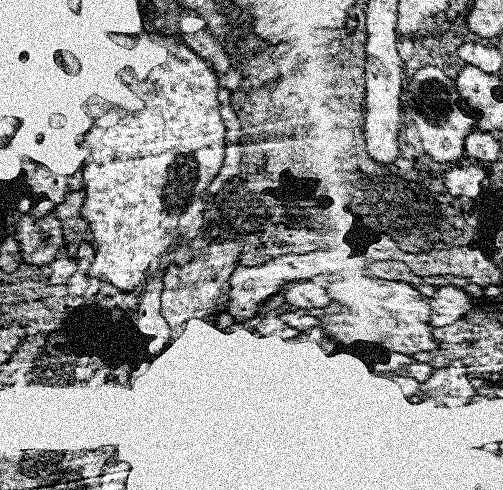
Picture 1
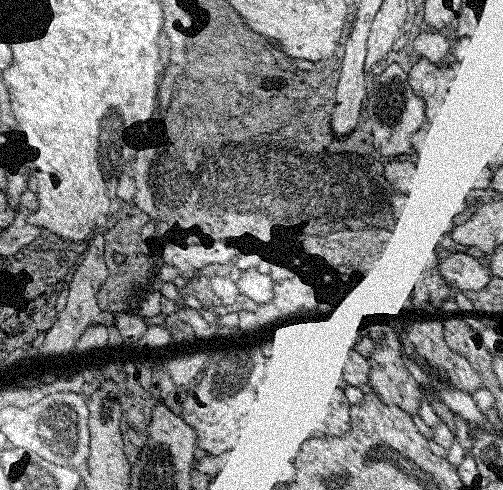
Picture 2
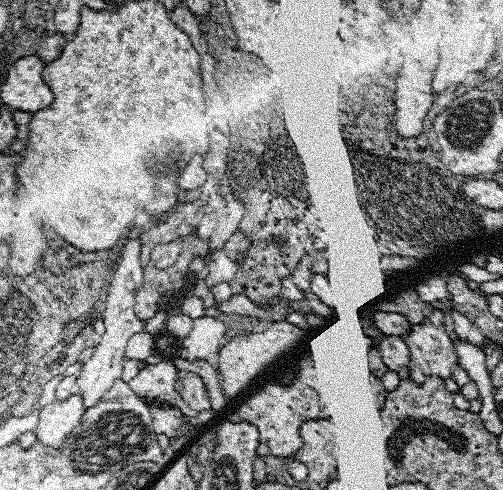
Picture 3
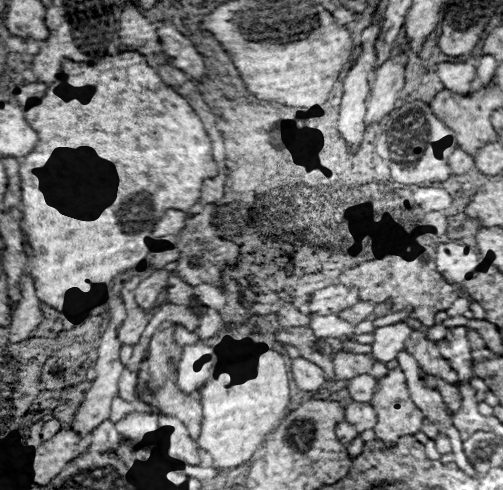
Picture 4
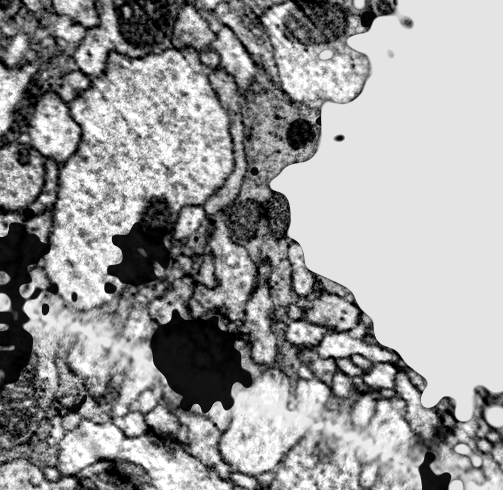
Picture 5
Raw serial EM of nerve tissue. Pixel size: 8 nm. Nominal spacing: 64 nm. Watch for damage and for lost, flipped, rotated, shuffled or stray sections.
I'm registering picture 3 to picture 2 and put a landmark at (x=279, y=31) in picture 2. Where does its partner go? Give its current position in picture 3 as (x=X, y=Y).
(x=258, y=37)

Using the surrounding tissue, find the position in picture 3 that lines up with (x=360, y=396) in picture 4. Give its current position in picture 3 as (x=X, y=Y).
(x=395, y=334)

